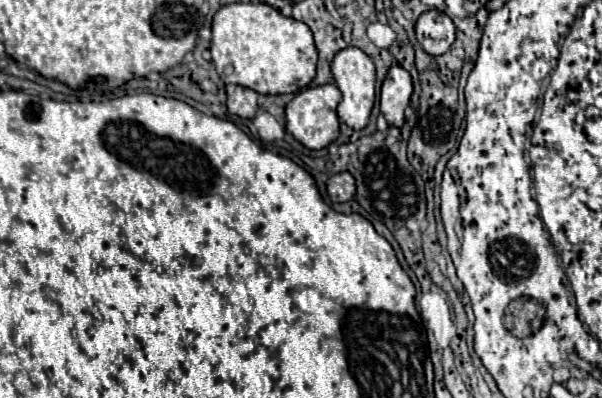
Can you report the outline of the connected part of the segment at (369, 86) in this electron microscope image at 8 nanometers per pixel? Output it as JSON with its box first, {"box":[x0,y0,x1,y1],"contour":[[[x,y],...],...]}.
{"box":[332,47,376,129],"contour":[[[346,47],[340,53],[336,53],[332,61],[332,75],[338,83],[338,89],[342,91],[342,101],[338,105],[338,117],[350,127],[350,129],[364,129],[370,119],[370,111],[374,107],[376,99],[376,69],[372,59],[358,47]]]}

